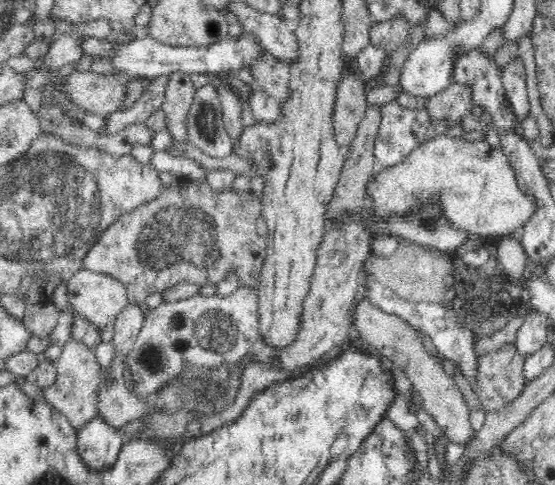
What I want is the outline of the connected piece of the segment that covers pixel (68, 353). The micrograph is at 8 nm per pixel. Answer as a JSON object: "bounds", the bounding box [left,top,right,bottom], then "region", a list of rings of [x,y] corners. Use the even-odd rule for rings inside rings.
{"bounds":[42,338,101,429],"region":[[[71,338],[55,361],[58,369],[56,382],[42,389],[43,399],[62,412],[74,429],[82,427],[93,417],[98,416],[98,387],[101,383],[101,365],[95,350],[86,344]]]}

